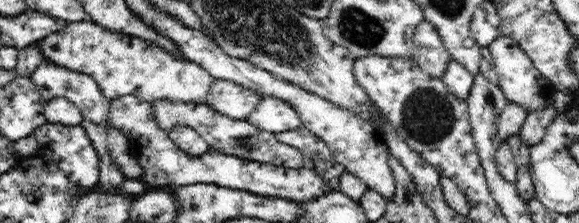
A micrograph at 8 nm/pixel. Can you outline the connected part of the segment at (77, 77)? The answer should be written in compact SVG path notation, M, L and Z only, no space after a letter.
M44 60L29 77L42 102L63 96L73 102L90 122L100 124L107 120L111 101L102 94L91 76Z

